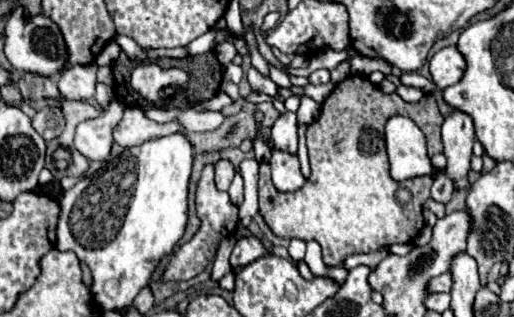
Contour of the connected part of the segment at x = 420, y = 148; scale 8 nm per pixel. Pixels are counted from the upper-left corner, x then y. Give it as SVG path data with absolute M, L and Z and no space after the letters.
M393 116L385 126L385 142L391 162L391 176L395 180L435 174L427 156L425 136L411 118Z

